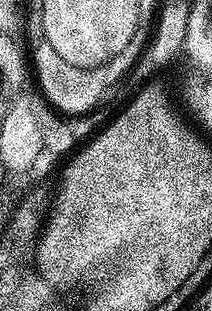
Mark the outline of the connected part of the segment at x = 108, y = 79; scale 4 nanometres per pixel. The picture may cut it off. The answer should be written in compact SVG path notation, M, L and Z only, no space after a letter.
M140 27L132 35L128 47L120 51L120 55L108 59L108 63L100 67L85 69L68 63L68 59L60 59L60 54L56 52L56 47L52 47L52 43L39 40L39 45L34 49L34 61L32 57L32 73L33 76L34 73L38 76L37 88L50 105L63 115L92 113L102 105L101 101L105 99L106 92L137 63L138 56L143 56L147 42L148 33L146 35L145 28Z

